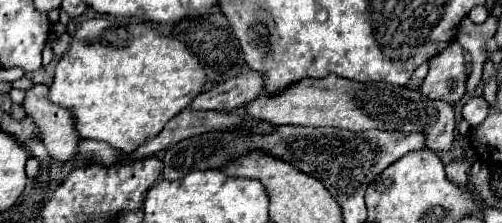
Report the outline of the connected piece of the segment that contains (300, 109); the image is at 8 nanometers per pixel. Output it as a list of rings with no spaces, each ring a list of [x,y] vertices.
[[[334,73],[322,79],[300,79],[280,93],[260,93],[254,101],[244,105],[246,113],[254,119],[276,125],[302,125],[302,127],[338,127],[350,131],[388,129],[388,131],[424,131],[426,147],[434,151],[448,151],[456,127],[454,109],[450,103],[432,101],[414,89],[390,83],[358,83],[338,77]]]

